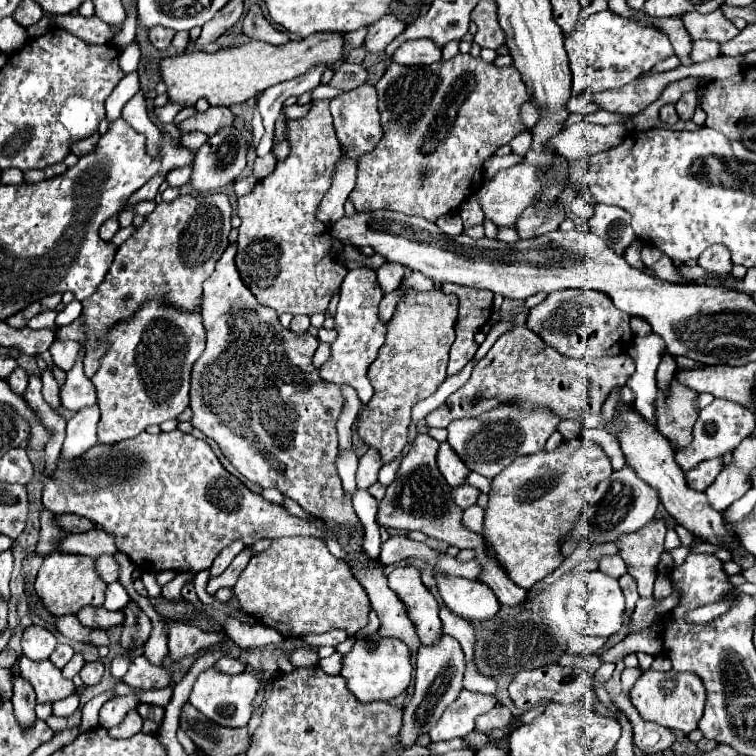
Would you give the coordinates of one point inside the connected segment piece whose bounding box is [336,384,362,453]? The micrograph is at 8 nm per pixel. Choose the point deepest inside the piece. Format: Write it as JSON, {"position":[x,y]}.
{"position":[349,415]}

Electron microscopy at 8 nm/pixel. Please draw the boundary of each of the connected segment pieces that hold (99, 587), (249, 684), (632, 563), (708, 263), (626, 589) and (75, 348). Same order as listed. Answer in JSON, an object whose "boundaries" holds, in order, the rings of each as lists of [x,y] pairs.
{"boundaries":[[[[53,553],[49,555],[39,573],[37,573],[37,595],[43,603],[43,607],[51,615],[67,615],[67,613],[77,613],[79,609],[91,605],[91,607],[101,607],[105,599],[105,589],[107,583],[101,581],[95,561],[91,557],[83,555],[69,555],[69,553]]],[[[217,667],[205,669],[197,681],[193,683],[193,693],[189,697],[189,703],[207,715],[211,721],[217,721],[225,727],[241,727],[247,725],[253,713],[253,701],[257,697],[257,691],[261,689],[259,677],[253,673],[239,673],[239,675],[225,675]]],[[[651,521],[645,529],[631,533],[629,537],[621,537],[617,545],[621,547],[621,557],[629,567],[629,573],[639,583],[639,595],[651,597],[653,583],[657,579],[657,565],[661,561],[663,537],[665,537],[663,521]]],[[[713,245],[701,253],[697,265],[705,269],[707,277],[721,277],[731,273],[733,263],[729,261],[729,251],[723,245]]],[[[625,573],[625,575],[619,579],[619,583],[621,583],[623,595],[625,596],[625,599],[627,599],[627,607],[635,607],[637,599],[639,599],[639,595],[637,595],[637,583],[635,583],[635,579],[633,579],[629,573]]],[[[55,341],[53,343],[53,363],[63,369],[71,371],[79,357],[79,345],[75,341]]]]}

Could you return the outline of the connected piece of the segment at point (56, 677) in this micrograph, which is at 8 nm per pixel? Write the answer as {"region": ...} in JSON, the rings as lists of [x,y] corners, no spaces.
{"region":[[[21,655],[19,669],[21,675],[25,675],[27,681],[33,685],[37,693],[37,703],[57,703],[75,693],[73,681],[65,679],[49,659],[33,663]]]}

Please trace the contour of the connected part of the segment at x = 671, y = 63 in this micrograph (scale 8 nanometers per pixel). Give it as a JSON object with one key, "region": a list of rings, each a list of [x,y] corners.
{"region":[[[671,55],[671,57],[663,59],[661,63],[657,63],[657,65],[655,65],[655,69],[651,69],[651,71],[649,71],[649,73],[645,73],[645,75],[651,75],[651,73],[663,73],[663,71],[675,69],[675,67],[679,67],[679,65],[681,65],[679,57],[677,57],[677,55]]]}

